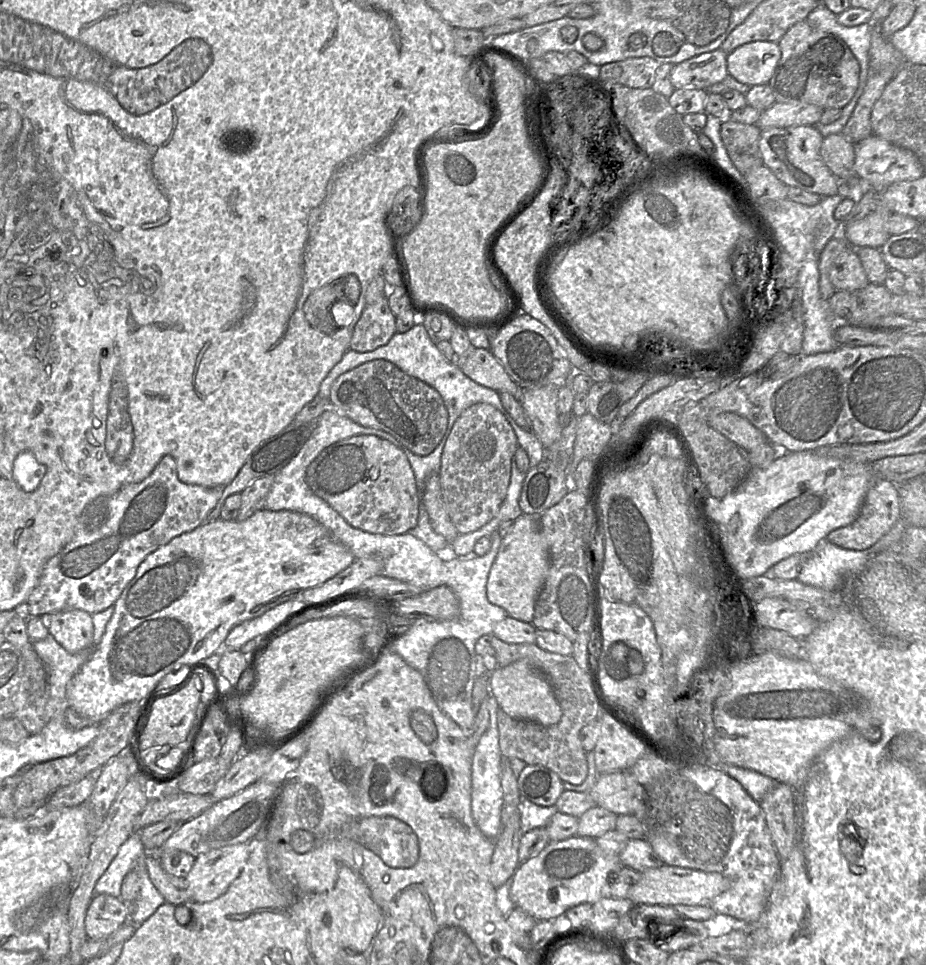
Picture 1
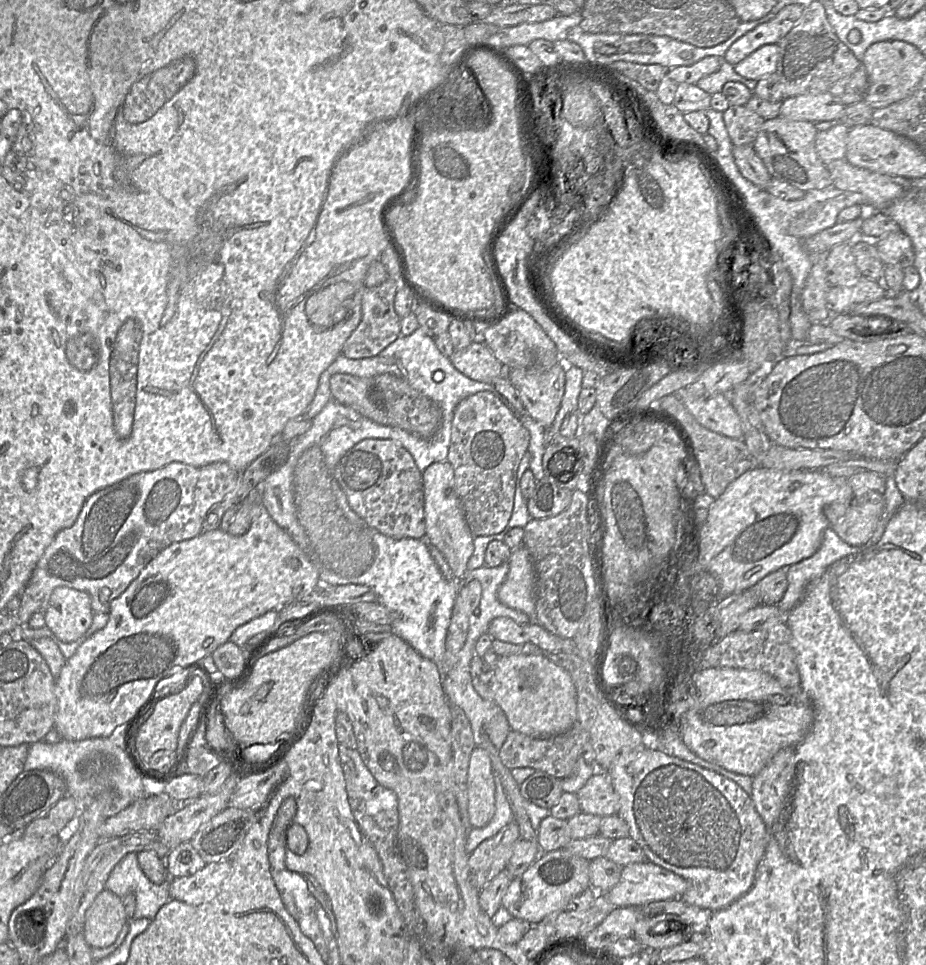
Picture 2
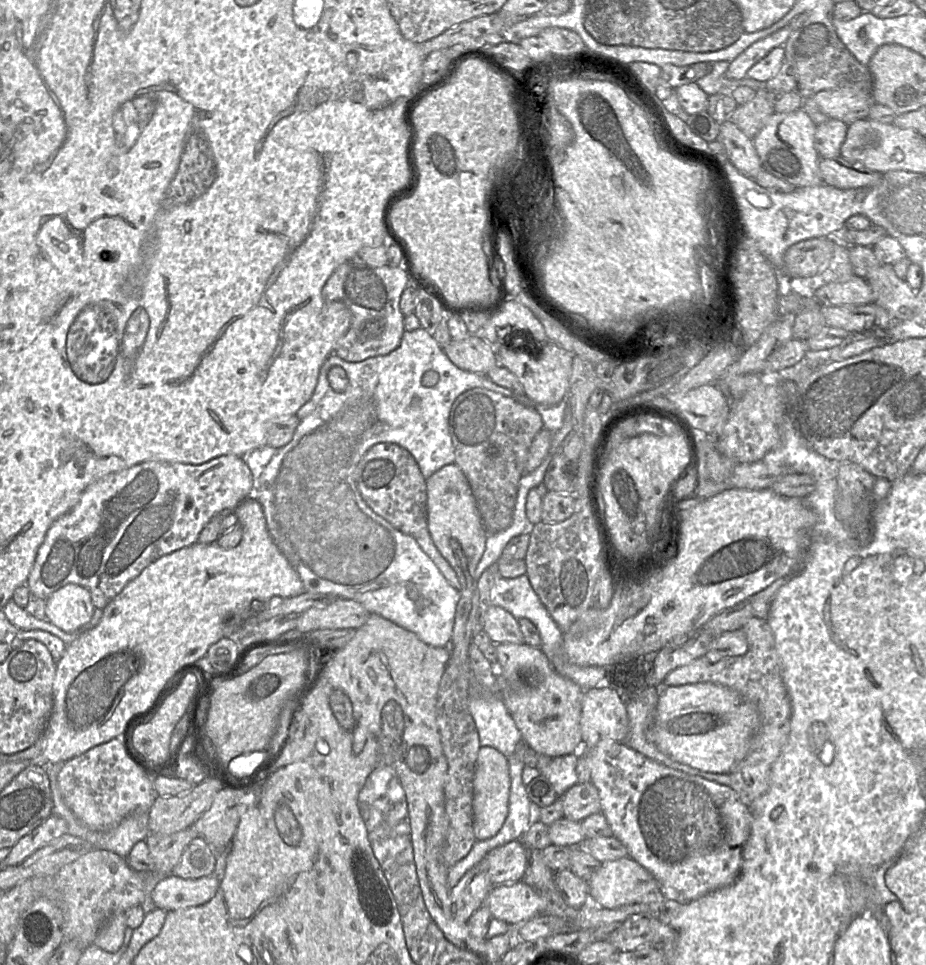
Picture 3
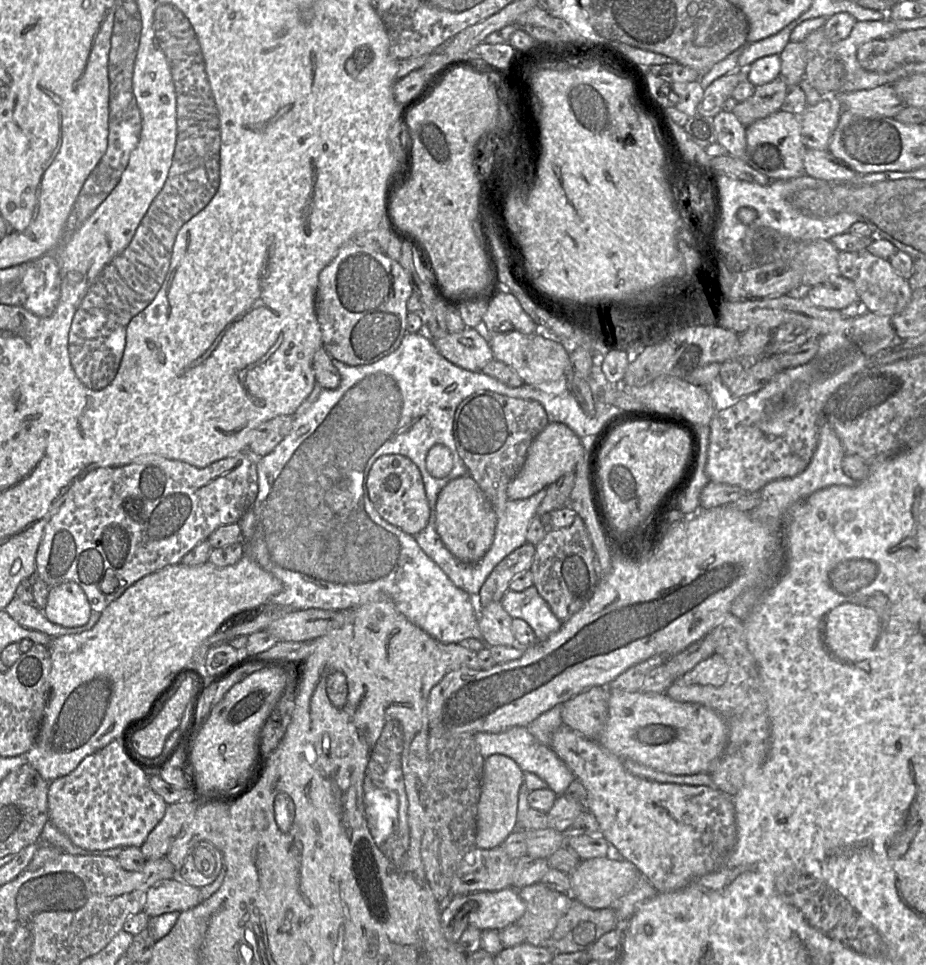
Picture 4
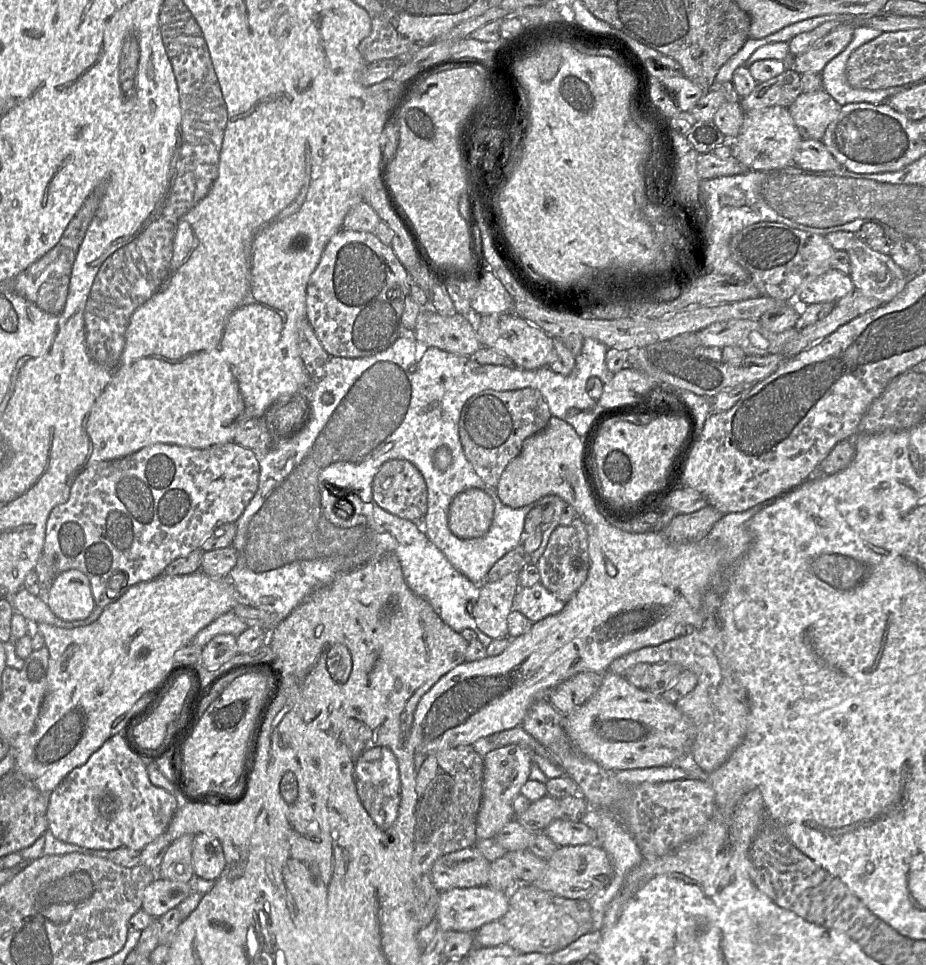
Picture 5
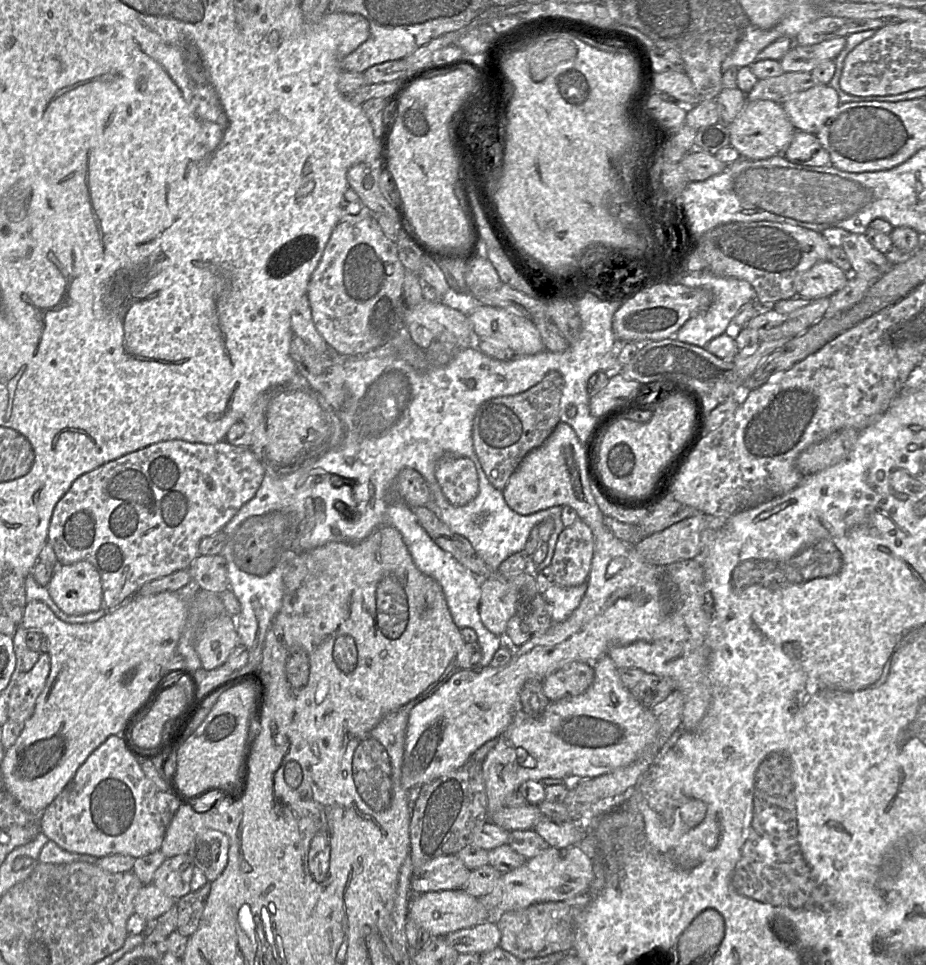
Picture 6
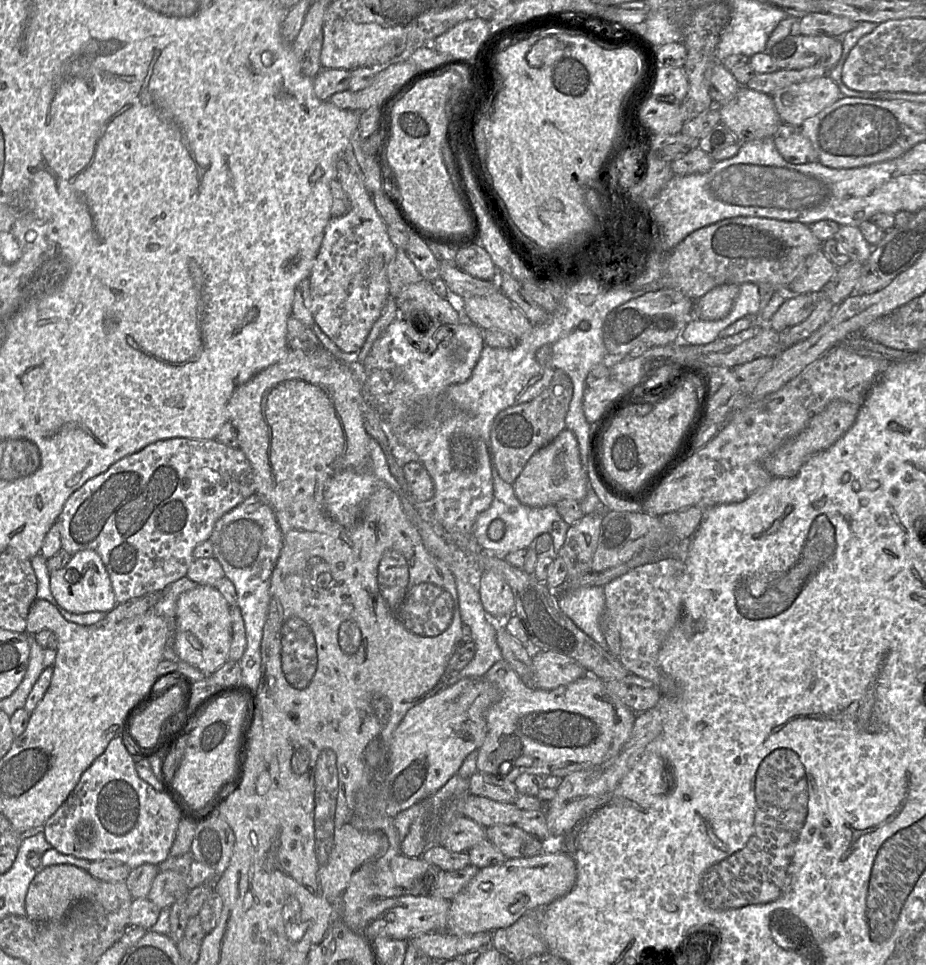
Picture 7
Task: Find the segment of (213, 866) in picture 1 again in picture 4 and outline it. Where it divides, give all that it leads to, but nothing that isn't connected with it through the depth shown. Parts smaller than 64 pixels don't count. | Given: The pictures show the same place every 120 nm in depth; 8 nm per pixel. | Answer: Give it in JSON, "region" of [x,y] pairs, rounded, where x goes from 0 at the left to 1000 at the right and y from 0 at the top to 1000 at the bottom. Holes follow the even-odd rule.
{"region":[[[190,906],[187,910],[170,914],[160,922],[156,943],[164,951],[181,945],[204,943],[217,934],[216,921]]]}

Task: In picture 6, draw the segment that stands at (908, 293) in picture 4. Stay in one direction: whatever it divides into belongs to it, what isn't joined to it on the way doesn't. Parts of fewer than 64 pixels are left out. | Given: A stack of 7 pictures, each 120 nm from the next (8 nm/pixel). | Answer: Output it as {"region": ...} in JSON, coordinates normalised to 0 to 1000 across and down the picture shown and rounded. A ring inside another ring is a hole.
{"region":[[[918,241],[909,251],[918,273],[919,284],[947,291],[963,277],[957,264],[945,258],[933,242]]]}

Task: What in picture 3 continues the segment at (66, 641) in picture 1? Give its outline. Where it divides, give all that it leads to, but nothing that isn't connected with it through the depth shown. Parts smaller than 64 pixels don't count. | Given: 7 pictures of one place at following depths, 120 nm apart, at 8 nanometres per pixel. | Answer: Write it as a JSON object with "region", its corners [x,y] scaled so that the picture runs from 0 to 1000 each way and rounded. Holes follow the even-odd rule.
{"region":[[[83,605],[66,608],[50,622],[50,642],[72,656],[96,646],[102,632],[96,612]]]}

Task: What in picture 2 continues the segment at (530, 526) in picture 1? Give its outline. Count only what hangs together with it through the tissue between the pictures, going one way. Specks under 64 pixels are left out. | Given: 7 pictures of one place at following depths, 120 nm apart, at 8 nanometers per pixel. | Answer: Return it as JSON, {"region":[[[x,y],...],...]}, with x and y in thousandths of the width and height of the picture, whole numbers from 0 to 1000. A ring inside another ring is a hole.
{"region":[[[566,565],[552,569],[550,592],[537,612],[538,622],[548,629],[579,640],[579,591]]]}

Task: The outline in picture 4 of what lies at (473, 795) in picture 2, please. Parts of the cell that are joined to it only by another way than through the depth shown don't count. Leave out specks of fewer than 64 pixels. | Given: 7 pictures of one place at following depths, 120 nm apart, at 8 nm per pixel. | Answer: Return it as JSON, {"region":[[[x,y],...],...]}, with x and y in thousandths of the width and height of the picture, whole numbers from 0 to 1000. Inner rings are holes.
{"region":[[[532,781],[524,785],[515,840],[515,878],[538,878],[557,860],[560,819],[565,809],[566,799],[553,785],[542,781]]]}

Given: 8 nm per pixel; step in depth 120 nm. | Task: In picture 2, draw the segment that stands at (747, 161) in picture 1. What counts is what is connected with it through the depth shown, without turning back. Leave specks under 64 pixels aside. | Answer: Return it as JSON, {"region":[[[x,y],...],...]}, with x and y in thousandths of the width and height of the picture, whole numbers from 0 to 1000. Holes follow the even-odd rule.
{"region":[[[789,110],[781,123],[792,151],[812,150],[825,123],[806,110]]]}

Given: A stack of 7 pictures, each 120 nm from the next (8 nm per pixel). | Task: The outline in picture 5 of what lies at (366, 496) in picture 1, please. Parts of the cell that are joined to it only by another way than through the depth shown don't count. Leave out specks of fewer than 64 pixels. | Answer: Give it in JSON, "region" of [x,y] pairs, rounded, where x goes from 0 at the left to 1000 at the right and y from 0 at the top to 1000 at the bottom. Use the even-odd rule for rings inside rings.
{"region":[[[440,477],[416,479],[403,496],[402,511],[409,525],[432,537],[455,541],[461,531],[460,501],[454,488]]]}

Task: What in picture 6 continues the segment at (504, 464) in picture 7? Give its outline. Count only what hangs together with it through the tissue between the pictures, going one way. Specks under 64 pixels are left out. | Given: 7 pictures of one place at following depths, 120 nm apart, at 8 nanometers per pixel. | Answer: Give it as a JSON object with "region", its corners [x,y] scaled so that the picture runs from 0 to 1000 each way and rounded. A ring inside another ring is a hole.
{"region":[[[594,384],[567,406],[528,413],[515,424],[510,441],[511,462],[528,499],[543,509],[565,475],[584,462],[605,435],[605,415],[609,393],[605,385]]]}

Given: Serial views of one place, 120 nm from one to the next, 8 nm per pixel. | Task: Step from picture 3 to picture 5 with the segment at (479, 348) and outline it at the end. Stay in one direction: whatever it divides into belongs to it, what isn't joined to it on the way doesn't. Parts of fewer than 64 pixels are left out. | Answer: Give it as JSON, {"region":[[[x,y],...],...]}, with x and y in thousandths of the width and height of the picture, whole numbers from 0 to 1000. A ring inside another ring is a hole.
{"region":[[[465,319],[456,320],[447,340],[447,350],[463,360],[510,369],[521,359],[512,333],[496,324],[478,327]]]}

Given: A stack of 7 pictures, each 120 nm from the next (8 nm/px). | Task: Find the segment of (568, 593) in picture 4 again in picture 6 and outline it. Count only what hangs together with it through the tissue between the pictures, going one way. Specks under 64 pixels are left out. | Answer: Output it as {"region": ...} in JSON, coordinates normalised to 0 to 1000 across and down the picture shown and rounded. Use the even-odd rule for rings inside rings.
{"region":[[[624,538],[603,556],[594,584],[598,605],[614,609],[634,603],[640,574],[640,552],[632,541]]]}

